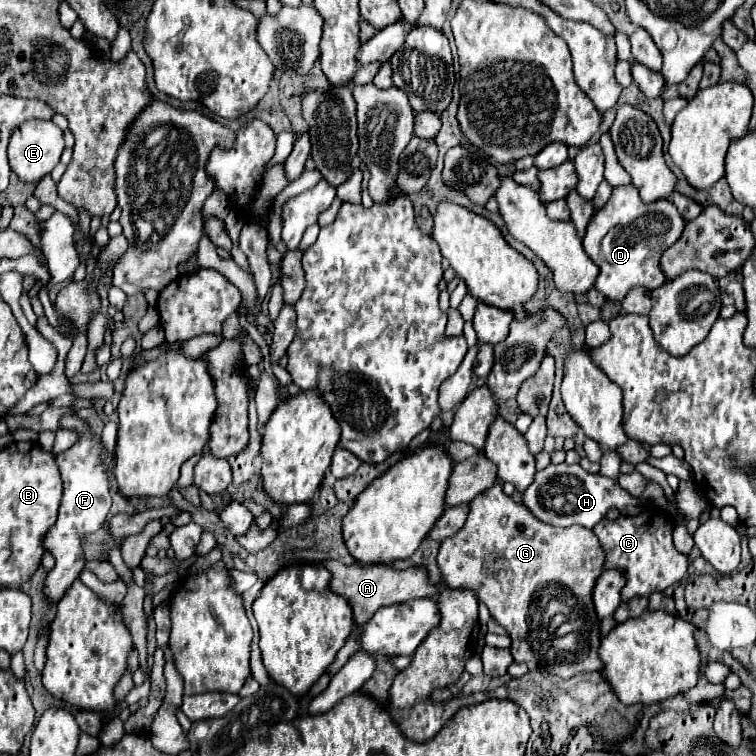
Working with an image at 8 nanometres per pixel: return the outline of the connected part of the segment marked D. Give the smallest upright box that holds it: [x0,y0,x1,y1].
[584,186,684,302]

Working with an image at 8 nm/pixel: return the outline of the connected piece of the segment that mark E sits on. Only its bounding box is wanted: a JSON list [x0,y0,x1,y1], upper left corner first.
[8,120,64,182]

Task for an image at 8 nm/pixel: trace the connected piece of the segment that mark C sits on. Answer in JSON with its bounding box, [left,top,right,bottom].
[594,510,688,600]

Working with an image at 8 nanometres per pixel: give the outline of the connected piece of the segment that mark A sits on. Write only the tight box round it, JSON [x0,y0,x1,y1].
[322,560,438,628]

